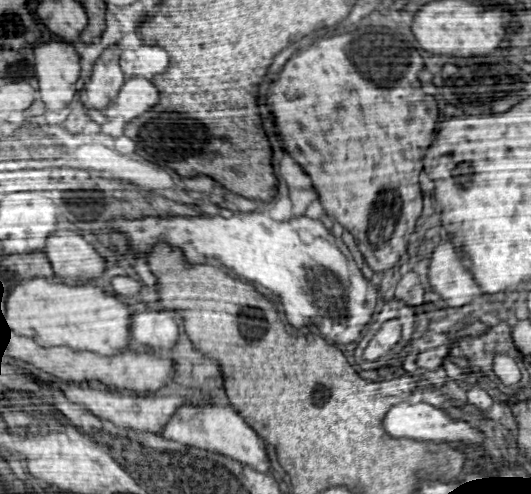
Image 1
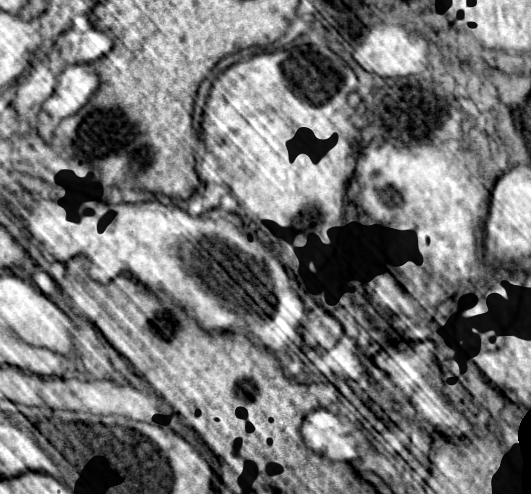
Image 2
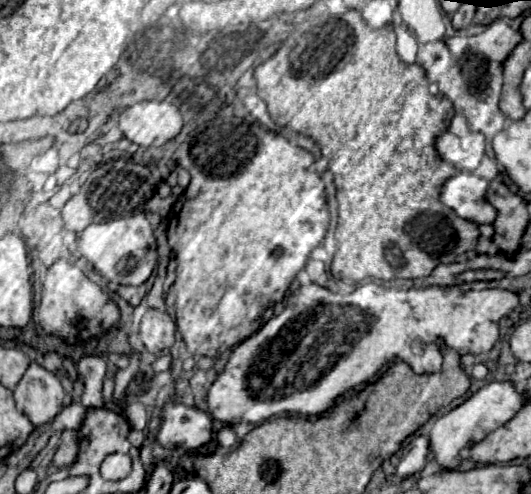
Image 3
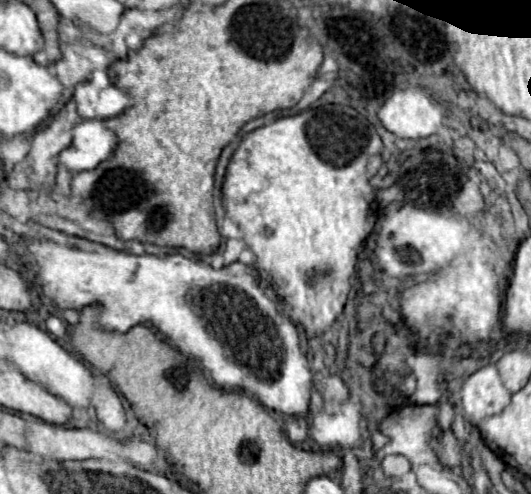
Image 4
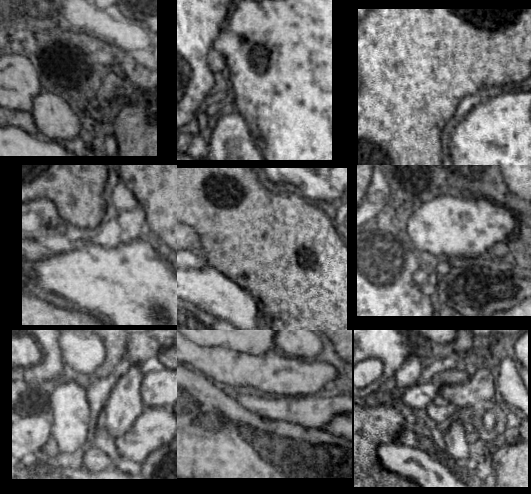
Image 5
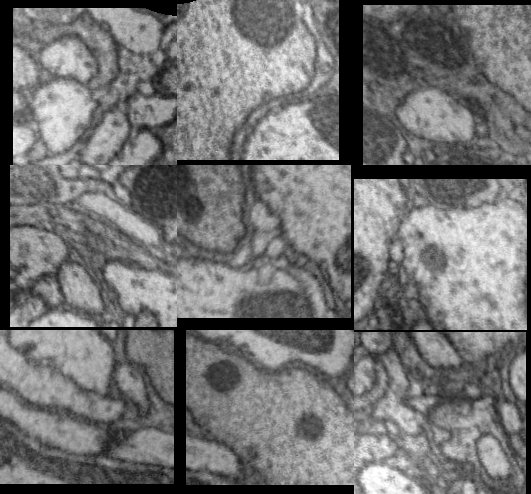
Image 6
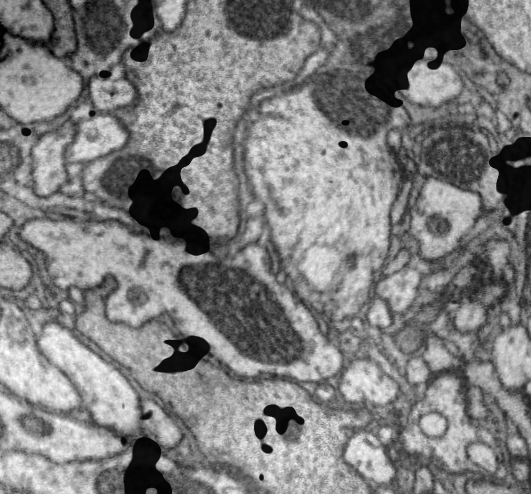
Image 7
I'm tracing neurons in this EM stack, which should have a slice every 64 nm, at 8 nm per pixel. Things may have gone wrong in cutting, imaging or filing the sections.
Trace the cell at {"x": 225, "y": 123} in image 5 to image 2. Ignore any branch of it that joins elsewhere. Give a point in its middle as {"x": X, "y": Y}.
{"x": 389, "y": 293}

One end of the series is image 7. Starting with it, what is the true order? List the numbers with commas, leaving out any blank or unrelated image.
7, 3, 4, 2, 6, 1, 5

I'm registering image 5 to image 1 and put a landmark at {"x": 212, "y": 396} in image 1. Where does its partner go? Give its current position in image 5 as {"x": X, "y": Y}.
{"x": 183, "y": 253}

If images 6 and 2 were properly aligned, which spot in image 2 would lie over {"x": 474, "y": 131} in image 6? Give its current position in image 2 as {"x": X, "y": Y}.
{"x": 429, "y": 61}

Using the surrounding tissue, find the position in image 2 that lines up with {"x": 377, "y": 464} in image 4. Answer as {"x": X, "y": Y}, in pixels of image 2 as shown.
{"x": 374, "y": 396}

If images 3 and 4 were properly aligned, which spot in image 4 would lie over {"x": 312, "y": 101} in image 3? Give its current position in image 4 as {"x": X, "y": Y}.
{"x": 260, "y": 84}

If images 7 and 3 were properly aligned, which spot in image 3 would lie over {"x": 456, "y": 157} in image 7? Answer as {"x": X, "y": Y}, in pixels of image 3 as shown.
{"x": 118, "y": 195}

